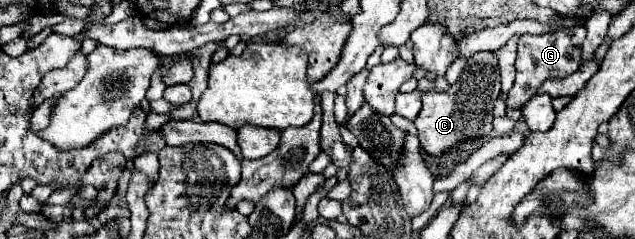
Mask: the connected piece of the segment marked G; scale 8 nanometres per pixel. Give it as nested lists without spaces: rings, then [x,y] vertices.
[[[574,26],[574,28],[562,28],[554,32],[546,32],[540,36],[524,34],[518,40],[518,58],[516,58],[516,80],[514,86],[508,92],[506,106],[508,108],[520,108],[524,100],[530,100],[540,84],[548,78],[564,78],[574,74],[580,64],[582,64],[582,42],[586,38],[586,28],[584,26]]]

